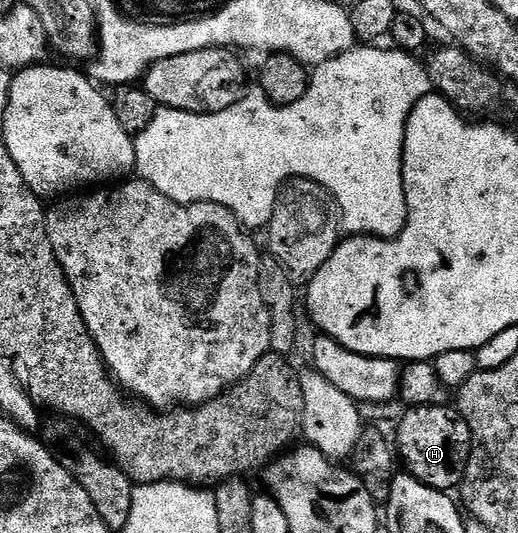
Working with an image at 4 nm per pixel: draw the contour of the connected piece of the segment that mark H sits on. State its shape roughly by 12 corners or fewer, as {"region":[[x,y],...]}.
{"region":[[412,407],[394,449],[431,489],[464,480],[468,426],[451,408]]}

